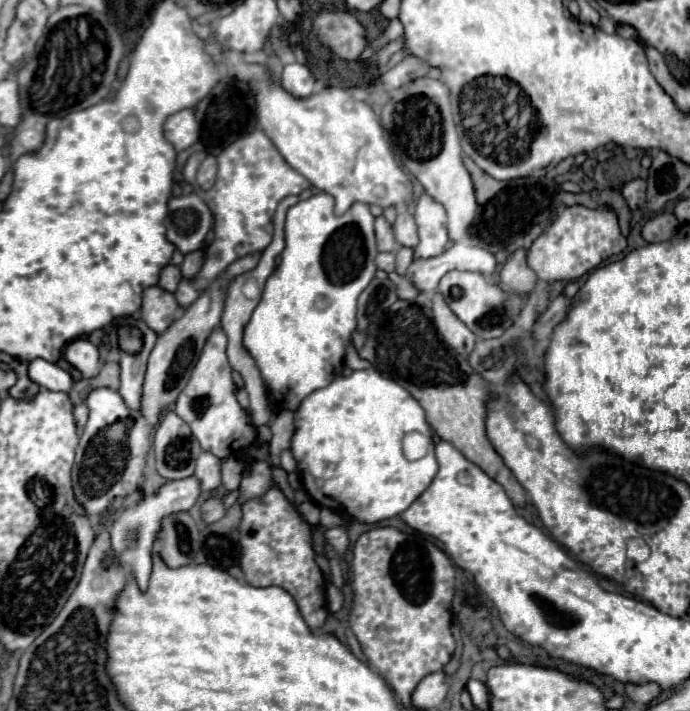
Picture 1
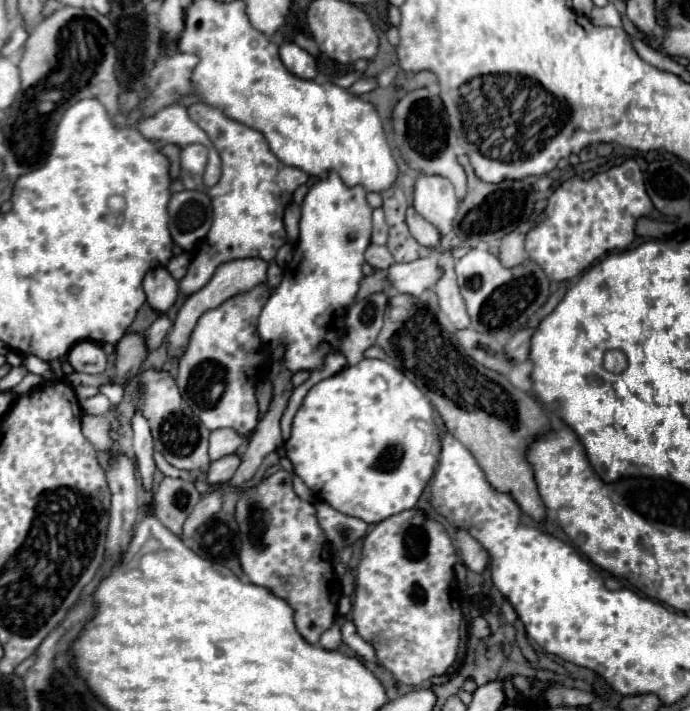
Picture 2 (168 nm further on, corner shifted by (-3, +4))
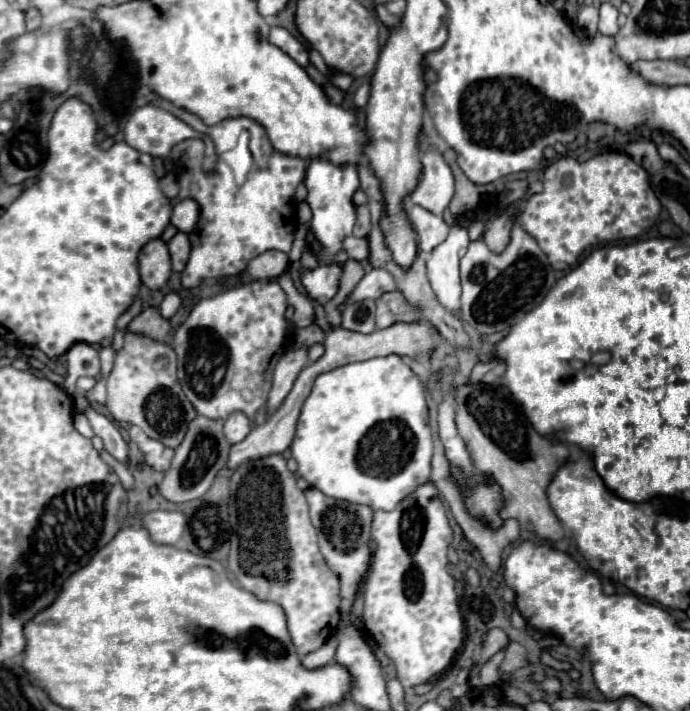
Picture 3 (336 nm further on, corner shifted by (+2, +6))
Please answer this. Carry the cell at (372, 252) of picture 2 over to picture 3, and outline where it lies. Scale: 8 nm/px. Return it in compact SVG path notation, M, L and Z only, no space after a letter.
M350 235L342 241L342 247L344 247L344 253L350 259L356 259L356 261L366 261L368 259L368 241L366 239L358 239L358 237Z

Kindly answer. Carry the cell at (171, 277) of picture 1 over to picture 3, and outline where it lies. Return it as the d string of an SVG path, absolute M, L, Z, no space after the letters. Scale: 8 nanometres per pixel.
M178 231L168 241L168 251L172 257L172 271L182 271L186 267L188 257L190 257L190 237L182 235L182 231Z

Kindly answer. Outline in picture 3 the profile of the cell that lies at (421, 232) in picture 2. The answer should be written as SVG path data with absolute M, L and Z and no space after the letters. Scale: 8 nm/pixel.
M412 205L408 209L408 217L414 223L414 229L418 231L418 241L420 241L420 249L430 253L434 247L438 247L446 235L448 235L448 225L440 215L434 215L430 211L426 211L424 207Z

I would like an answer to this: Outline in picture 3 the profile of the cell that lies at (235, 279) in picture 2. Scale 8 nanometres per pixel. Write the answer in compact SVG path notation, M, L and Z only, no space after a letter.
M264 251L248 263L244 279L278 279L290 267L288 253L282 251Z

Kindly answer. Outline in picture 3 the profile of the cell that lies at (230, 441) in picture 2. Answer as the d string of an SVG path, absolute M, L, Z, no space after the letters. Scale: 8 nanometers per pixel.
M234 411L234 415L230 415L230 419L226 419L224 435L230 443L240 443L250 431L252 431L252 421L246 419L246 415L242 415L242 411Z

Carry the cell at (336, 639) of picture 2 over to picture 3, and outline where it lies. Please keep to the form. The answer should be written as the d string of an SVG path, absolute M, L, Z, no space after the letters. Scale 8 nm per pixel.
M330 637L318 651L312 651L310 655L302 657L302 665L306 669L314 669L314 667L326 667L334 661L334 653L336 653L336 637Z

